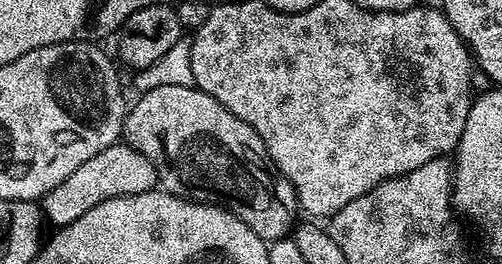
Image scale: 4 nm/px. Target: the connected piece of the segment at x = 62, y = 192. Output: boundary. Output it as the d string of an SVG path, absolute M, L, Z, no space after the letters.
M116 143L105 147L105 151L97 151L93 159L88 159L69 175L62 183L57 183L53 191L49 191L41 199L41 212L52 226L62 227L81 219L85 211L97 207L97 203L105 203L105 199L117 199L121 195L141 195L145 191L156 188L159 185L159 176L145 159L141 151L137 151L132 145Z

